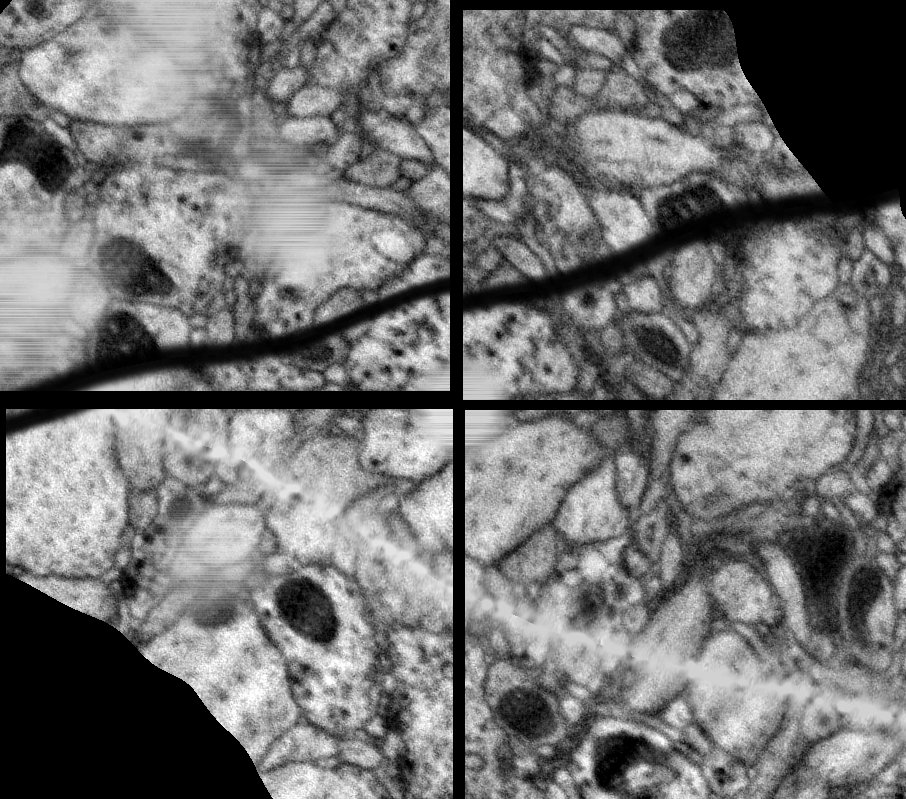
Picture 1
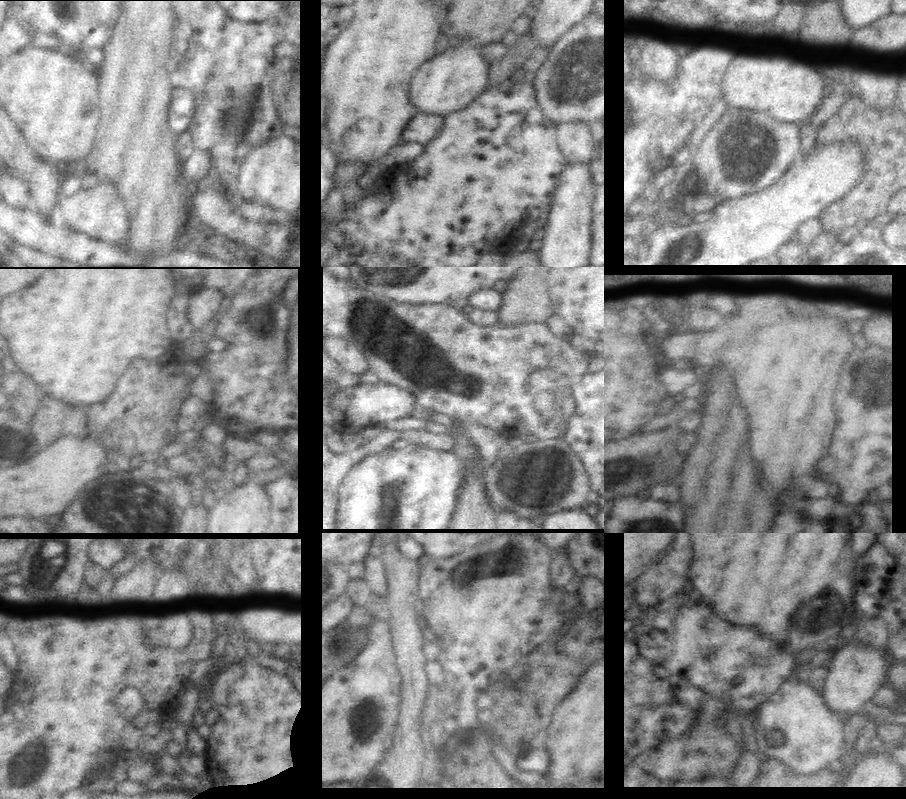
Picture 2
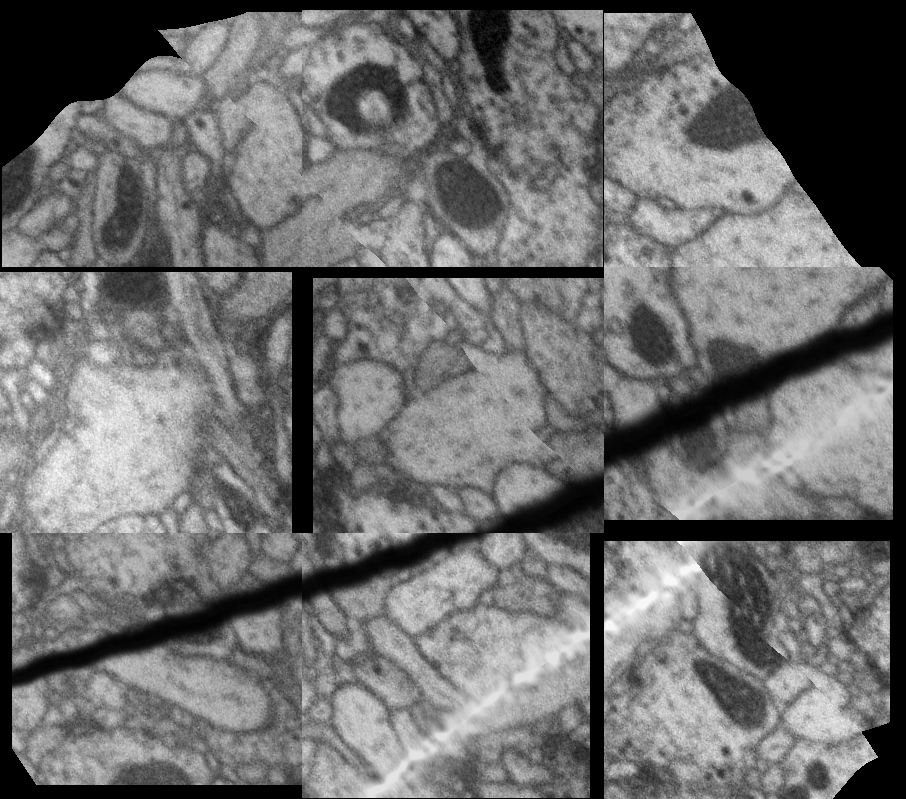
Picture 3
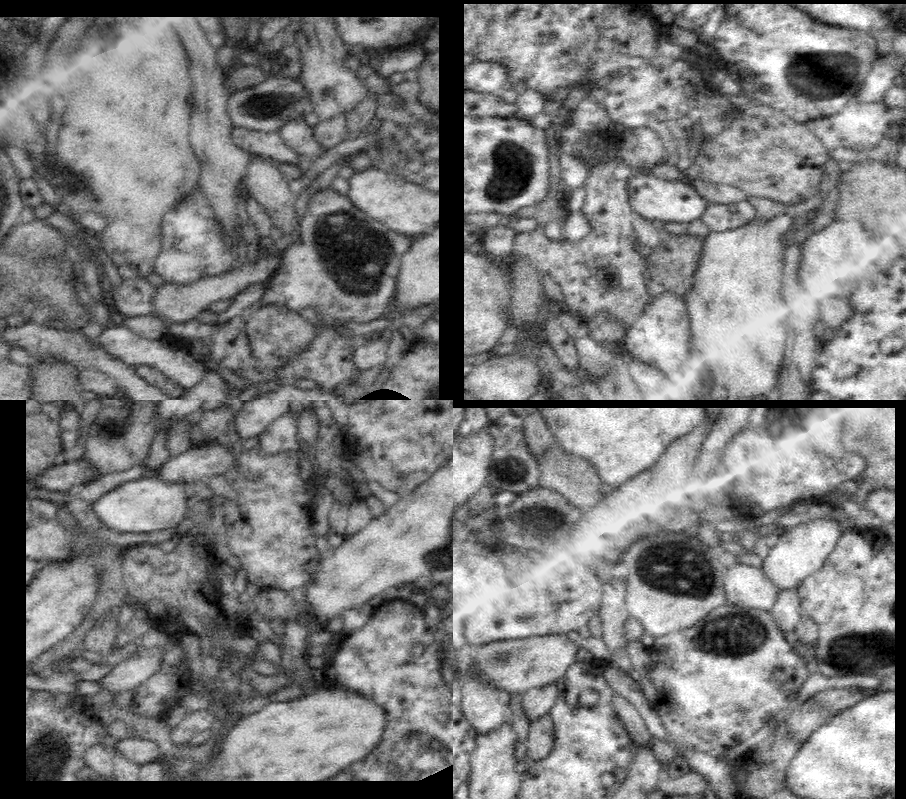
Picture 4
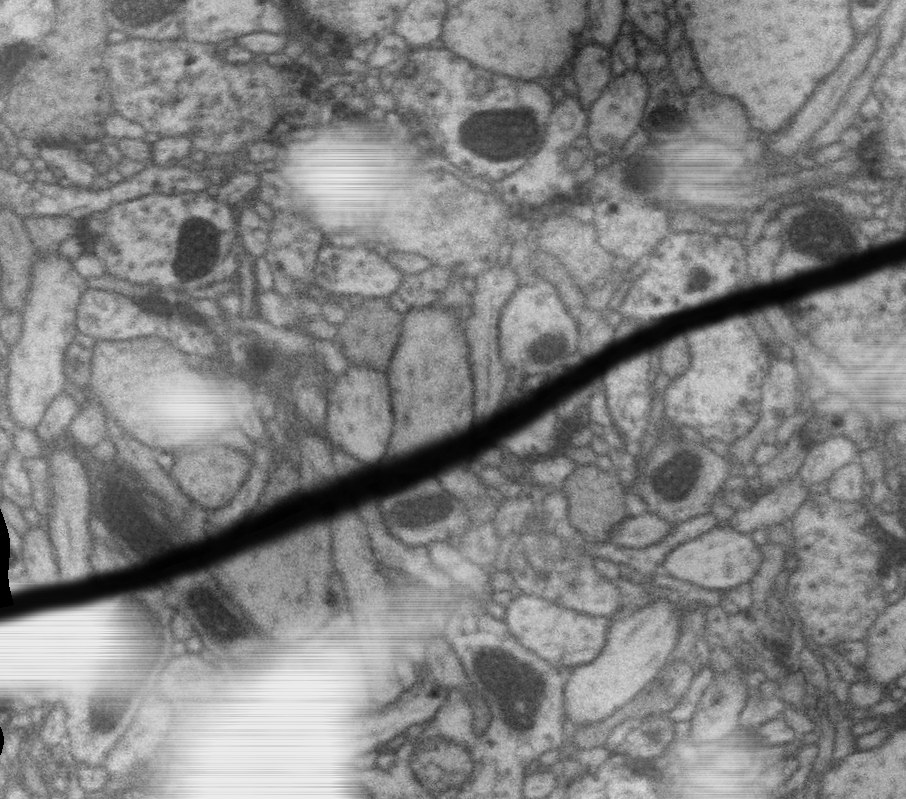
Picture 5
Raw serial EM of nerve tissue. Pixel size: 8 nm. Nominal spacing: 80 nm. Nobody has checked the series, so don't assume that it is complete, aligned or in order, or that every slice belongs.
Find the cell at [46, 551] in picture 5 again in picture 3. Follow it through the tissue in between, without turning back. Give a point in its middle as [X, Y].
[50, 211]

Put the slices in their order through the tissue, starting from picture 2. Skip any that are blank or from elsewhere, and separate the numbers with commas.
2, 3, 1, 4, 5

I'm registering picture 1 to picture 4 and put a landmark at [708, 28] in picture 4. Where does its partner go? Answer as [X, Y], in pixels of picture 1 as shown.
[364, 730]

